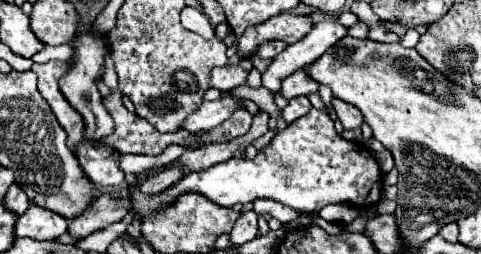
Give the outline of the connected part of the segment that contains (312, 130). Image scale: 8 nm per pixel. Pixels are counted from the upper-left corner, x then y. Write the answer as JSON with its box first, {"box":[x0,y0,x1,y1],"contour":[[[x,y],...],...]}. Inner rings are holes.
{"box":[130,110,382,218],"contour":[[[310,110],[300,120],[278,132],[268,148],[256,158],[230,158],[222,166],[190,172],[176,184],[160,194],[142,194],[138,188],[130,190],[130,210],[140,218],[172,206],[182,194],[196,192],[216,202],[218,206],[232,208],[236,202],[246,204],[256,198],[270,198],[298,212],[320,212],[326,204],[350,204],[366,208],[382,198],[382,172],[370,150],[360,142],[348,142],[334,130],[334,120],[320,110]]]}

